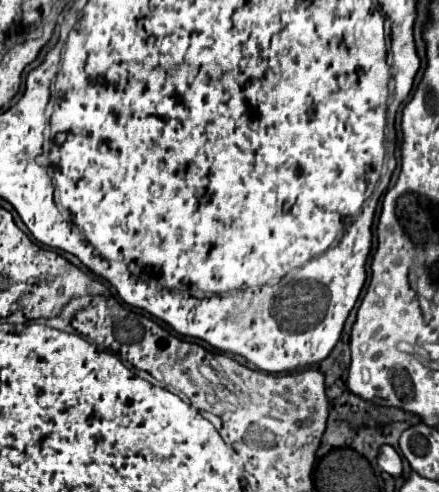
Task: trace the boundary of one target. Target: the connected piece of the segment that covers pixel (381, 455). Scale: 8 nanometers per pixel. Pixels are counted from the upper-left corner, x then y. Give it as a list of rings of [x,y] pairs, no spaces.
[[[388,444],[382,446],[378,452],[378,468],[392,476],[400,476],[402,474],[402,456],[398,454],[398,450]]]

